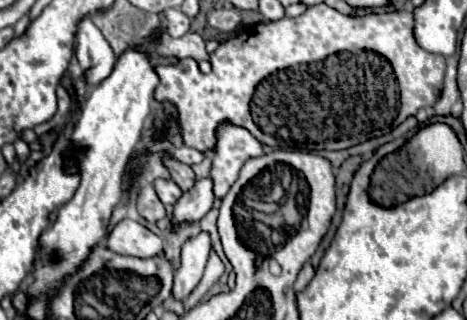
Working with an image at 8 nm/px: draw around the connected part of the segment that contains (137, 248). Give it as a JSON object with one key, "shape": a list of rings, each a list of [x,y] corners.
{"shape":[[[122,220],[116,224],[106,246],[116,254],[136,258],[154,258],[164,252],[162,238],[134,220]]]}

